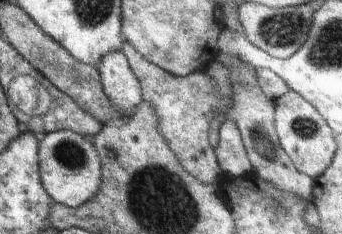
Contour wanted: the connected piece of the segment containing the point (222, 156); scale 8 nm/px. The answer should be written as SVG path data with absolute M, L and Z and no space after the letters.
M229 119L225 120L219 129L219 143L214 153L222 172L234 179L252 172L239 129Z

